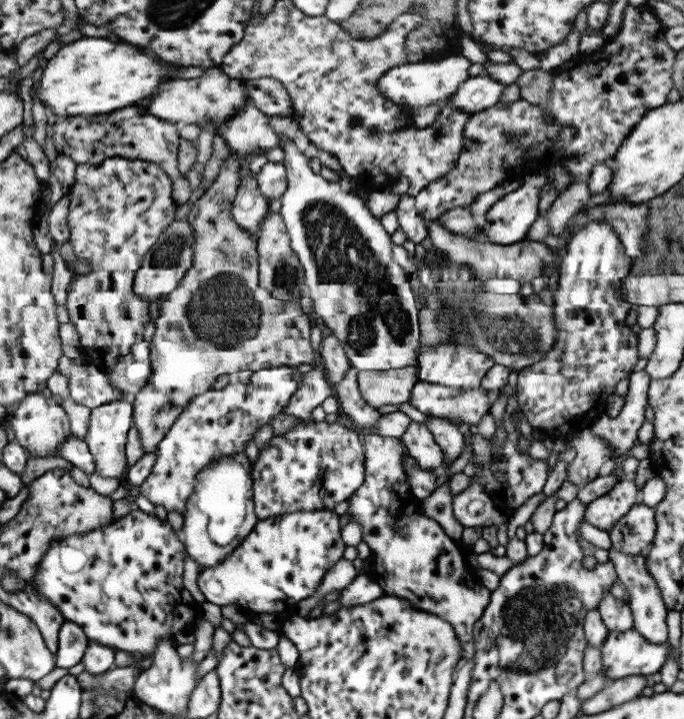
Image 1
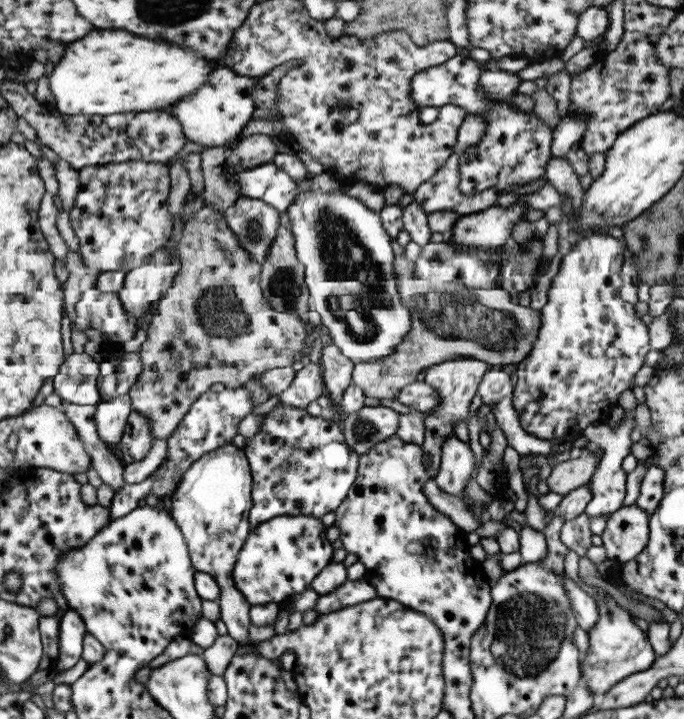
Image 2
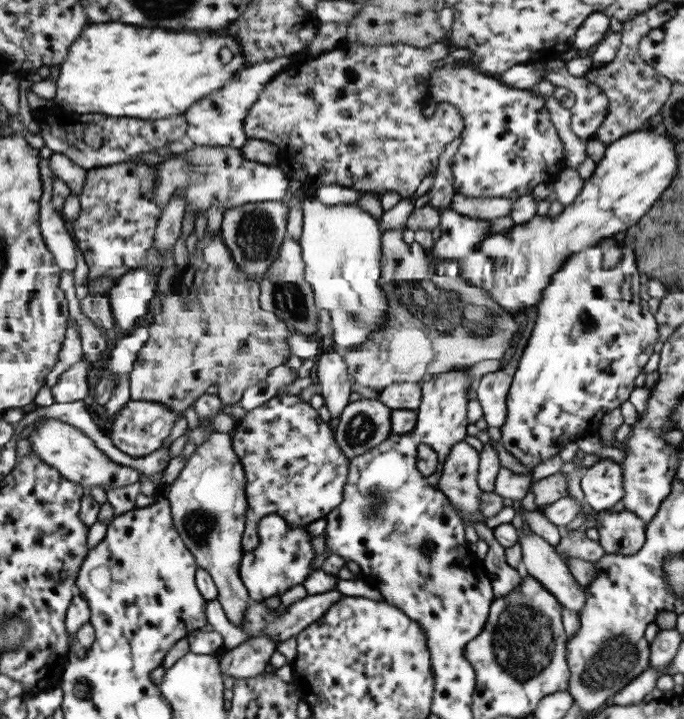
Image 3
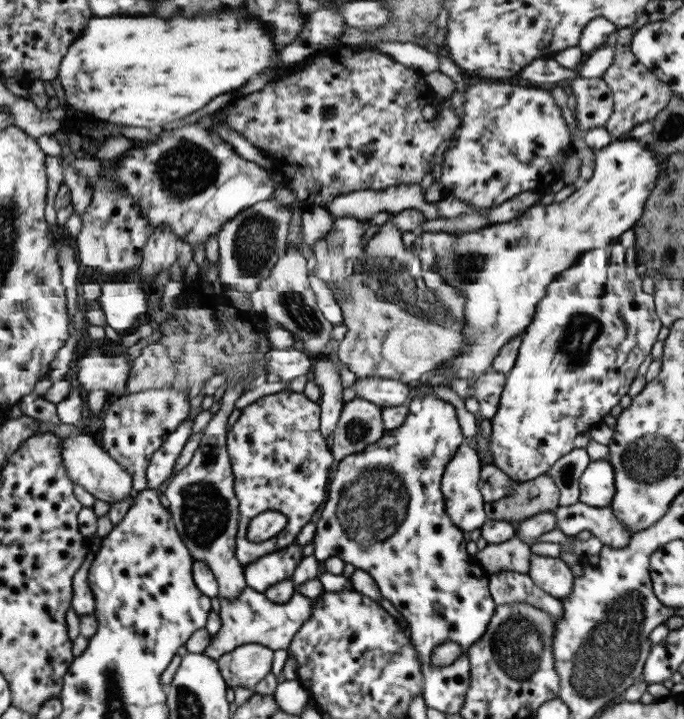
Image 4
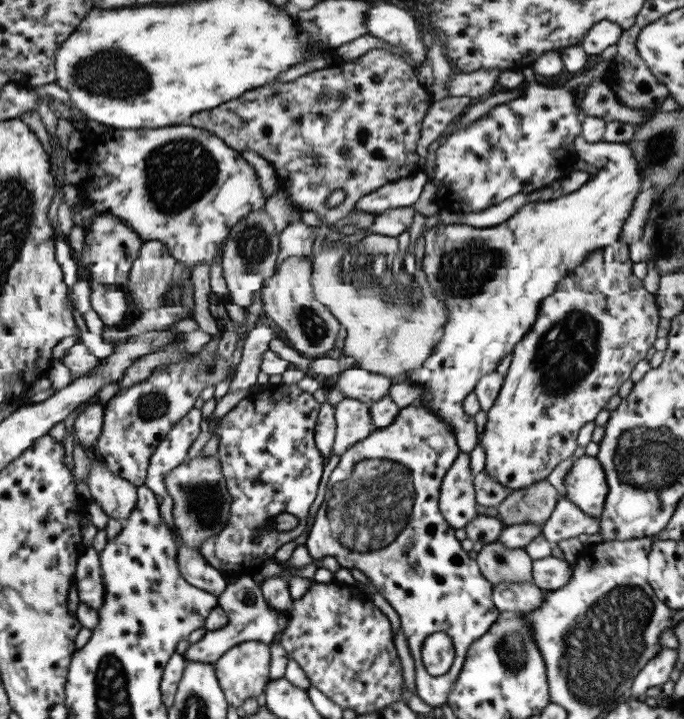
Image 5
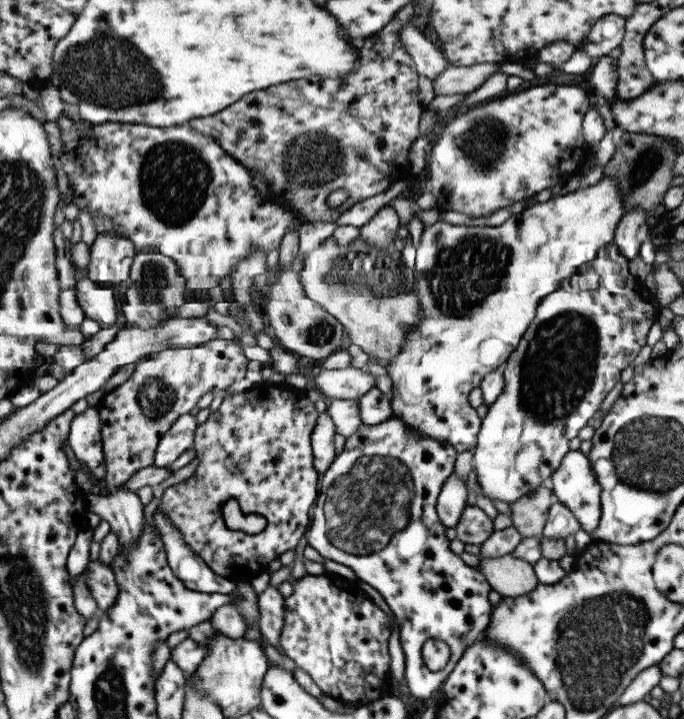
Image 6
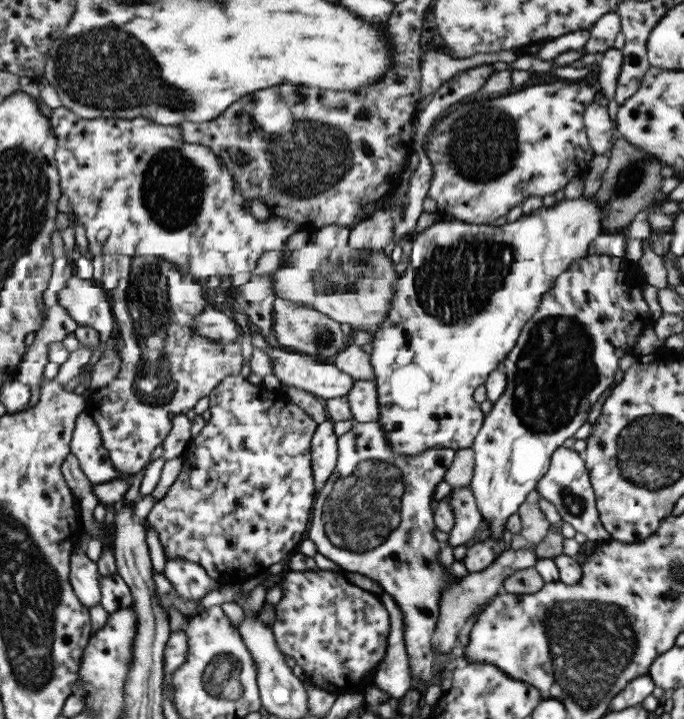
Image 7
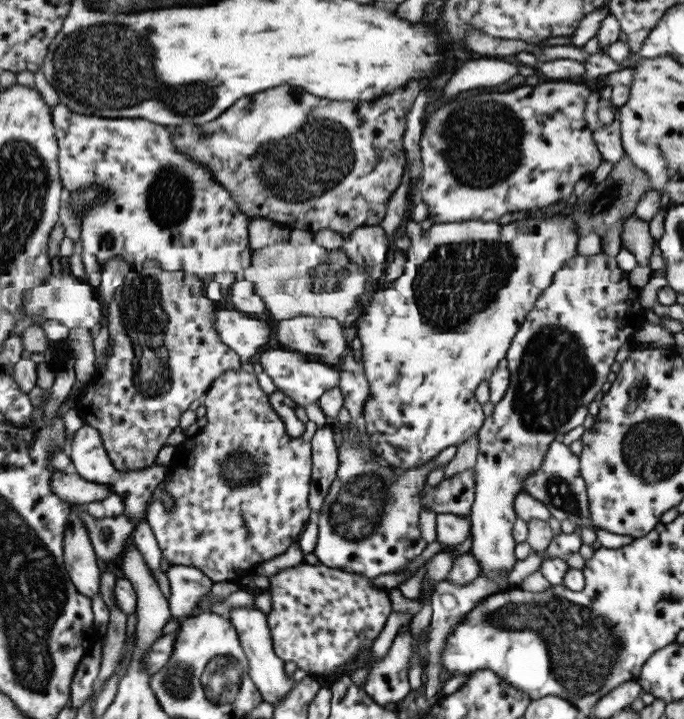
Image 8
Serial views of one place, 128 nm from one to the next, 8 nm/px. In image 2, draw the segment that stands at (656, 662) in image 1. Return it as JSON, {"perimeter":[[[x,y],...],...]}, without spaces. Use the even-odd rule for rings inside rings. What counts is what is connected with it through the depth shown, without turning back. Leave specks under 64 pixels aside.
{"perimeter":[[[611,597],[595,599],[599,612],[597,624],[588,630],[587,652],[580,656],[580,675],[585,677],[587,691],[594,700],[607,693],[617,682],[623,681],[629,675],[646,671],[657,658],[648,643],[646,634],[633,624],[633,616],[614,602]]]}

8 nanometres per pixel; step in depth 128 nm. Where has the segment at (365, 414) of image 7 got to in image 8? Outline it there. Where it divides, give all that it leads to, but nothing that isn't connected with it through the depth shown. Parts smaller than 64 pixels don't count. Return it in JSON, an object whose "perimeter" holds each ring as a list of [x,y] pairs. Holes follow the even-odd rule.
{"perimeter":[[[337,371],[337,387],[342,396],[343,406],[356,426],[358,428],[363,427],[362,408],[366,394],[368,393],[367,379],[363,373]]]}

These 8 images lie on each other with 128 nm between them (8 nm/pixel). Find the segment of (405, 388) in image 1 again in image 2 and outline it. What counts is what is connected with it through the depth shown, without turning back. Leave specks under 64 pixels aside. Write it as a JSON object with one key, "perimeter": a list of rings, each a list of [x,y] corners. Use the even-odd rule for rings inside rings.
{"perimeter":[[[395,239],[390,240],[393,274],[396,278],[399,298],[401,304],[409,311],[410,321],[409,330],[397,344],[397,348],[393,348],[393,354],[382,356],[379,360],[369,362],[358,362],[352,365],[350,374],[350,382],[357,385],[364,396],[369,398],[394,398],[394,396],[405,385],[411,384],[420,378],[426,368],[441,364],[446,360],[453,360],[460,356],[461,358],[474,358],[492,366],[506,365],[511,366],[523,360],[533,342],[535,342],[537,331],[540,325],[540,311],[531,309],[528,306],[518,305],[513,302],[507,292],[502,288],[472,288],[458,283],[453,286],[455,290],[451,292],[451,283],[437,284],[435,286],[425,286],[425,280],[419,280],[413,276],[413,261],[409,261],[403,253],[403,246],[400,246]]]}

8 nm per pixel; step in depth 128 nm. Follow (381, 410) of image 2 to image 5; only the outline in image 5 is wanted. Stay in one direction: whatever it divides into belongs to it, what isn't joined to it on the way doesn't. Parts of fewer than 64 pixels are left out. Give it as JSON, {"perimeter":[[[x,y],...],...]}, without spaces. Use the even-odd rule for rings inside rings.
{"perimeter":[[[345,398],[333,406],[334,441],[331,452],[341,456],[346,448],[363,440],[375,429],[371,424],[368,404]]]}

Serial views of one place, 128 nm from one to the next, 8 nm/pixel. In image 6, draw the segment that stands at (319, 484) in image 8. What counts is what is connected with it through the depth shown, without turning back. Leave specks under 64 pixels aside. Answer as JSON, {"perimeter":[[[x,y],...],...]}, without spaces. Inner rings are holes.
{"perimeter":[[[323,411],[316,418],[316,423],[310,434],[310,447],[312,448],[313,466],[321,476],[335,456],[335,446],[333,445],[333,434],[336,428],[329,418],[329,415]]]}

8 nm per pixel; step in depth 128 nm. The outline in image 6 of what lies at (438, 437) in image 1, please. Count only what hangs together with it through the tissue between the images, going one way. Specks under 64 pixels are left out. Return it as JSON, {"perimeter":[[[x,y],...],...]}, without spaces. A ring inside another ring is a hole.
{"perimeter":[[[452,472],[442,484],[436,498],[436,513],[446,528],[454,528],[463,507],[467,505],[467,490],[461,479]]]}

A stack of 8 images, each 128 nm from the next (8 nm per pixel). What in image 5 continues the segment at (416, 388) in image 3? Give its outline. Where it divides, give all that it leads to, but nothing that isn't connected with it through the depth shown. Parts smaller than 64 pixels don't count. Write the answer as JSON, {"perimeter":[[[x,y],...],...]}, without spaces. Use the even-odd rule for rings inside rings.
{"perimeter":[[[352,366],[343,368],[333,380],[333,388],[337,388],[345,398],[362,403],[372,403],[389,394],[392,381],[389,377],[378,375],[362,368]]]}

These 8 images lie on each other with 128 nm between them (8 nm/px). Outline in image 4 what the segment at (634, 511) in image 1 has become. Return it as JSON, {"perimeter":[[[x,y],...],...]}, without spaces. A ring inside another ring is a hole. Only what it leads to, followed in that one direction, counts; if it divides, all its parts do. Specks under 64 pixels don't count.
{"perimeter":[[[577,501],[569,506],[558,505],[554,510],[554,517],[554,528],[561,530],[565,536],[573,536],[587,530],[602,545],[615,550],[625,548],[632,535],[626,526],[613,516],[610,507],[595,508]]]}

